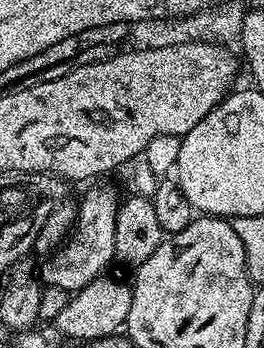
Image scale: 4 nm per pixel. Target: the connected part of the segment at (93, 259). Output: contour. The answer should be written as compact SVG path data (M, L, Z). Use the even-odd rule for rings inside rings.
M92 187L85 193L84 200L79 200L76 226L71 235L39 264L38 274L44 287L57 287L75 293L107 272L104 270L108 262L111 264L116 258L114 221L117 206L118 195L108 187Z

